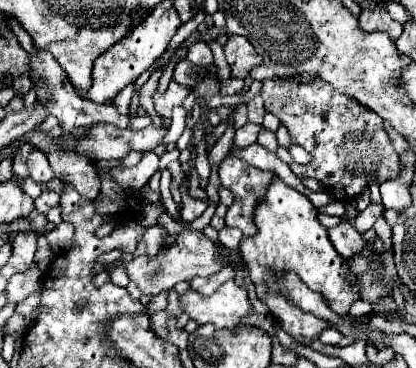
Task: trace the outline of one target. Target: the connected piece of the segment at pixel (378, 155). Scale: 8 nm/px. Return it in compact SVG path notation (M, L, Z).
M297 75L265 79L261 97L265 101L265 109L277 115L289 129L293 143L305 147L311 155L309 165L305 165L307 177L321 181L323 189L333 195L333 199L349 203L361 195L363 187L371 187L373 183L381 185L383 181L399 175L397 169L389 169L397 167L397 163L387 163L399 159L383 129L383 119L357 101L337 93L323 79L309 83L297 81Z

